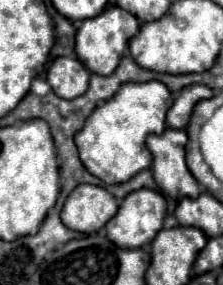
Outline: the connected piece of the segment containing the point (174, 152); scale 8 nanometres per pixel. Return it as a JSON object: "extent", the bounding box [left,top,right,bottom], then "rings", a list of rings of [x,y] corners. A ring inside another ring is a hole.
{"extent":[147,128,201,198],"rings":[[[167,128],[161,136],[149,136],[147,146],[153,154],[153,178],[163,194],[171,198],[197,198],[201,188],[185,164],[185,130]]]}

